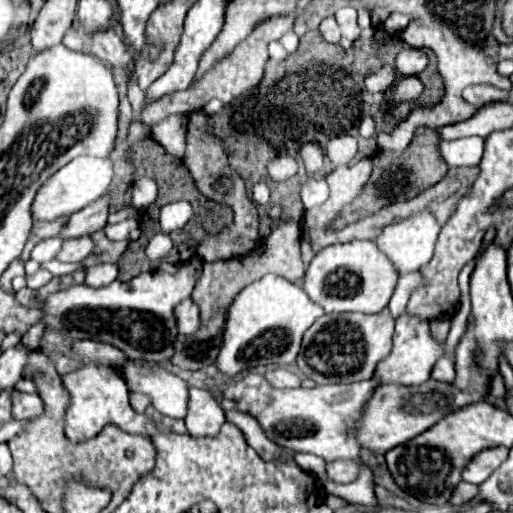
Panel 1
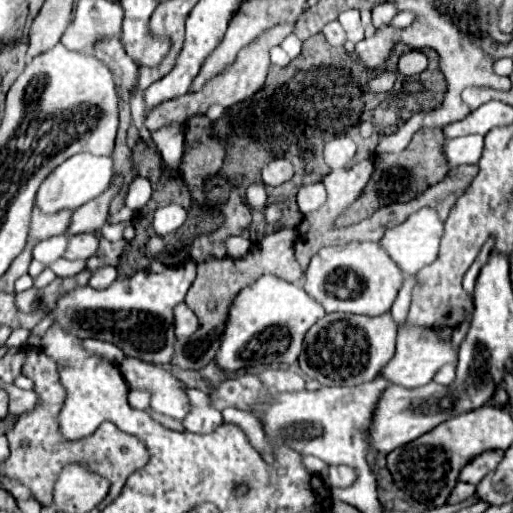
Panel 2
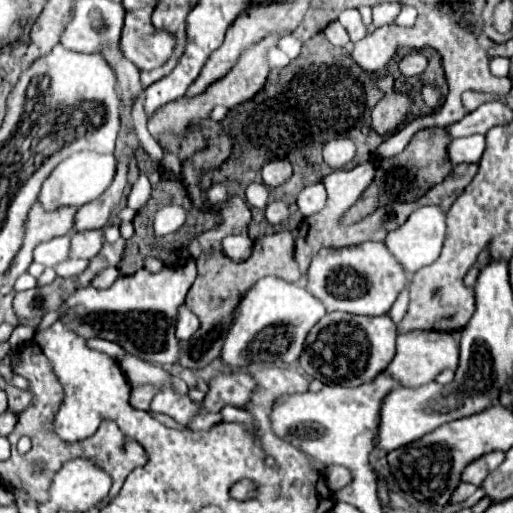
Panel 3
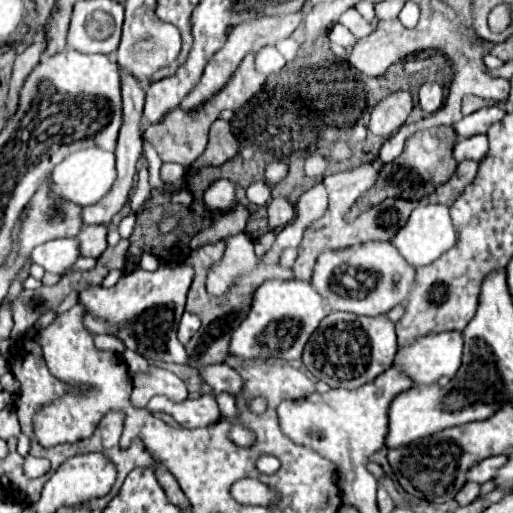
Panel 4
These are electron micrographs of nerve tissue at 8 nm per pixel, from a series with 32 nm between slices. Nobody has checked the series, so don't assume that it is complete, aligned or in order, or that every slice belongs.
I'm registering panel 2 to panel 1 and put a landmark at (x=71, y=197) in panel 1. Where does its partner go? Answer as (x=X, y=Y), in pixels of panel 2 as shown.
(x=70, y=194)

